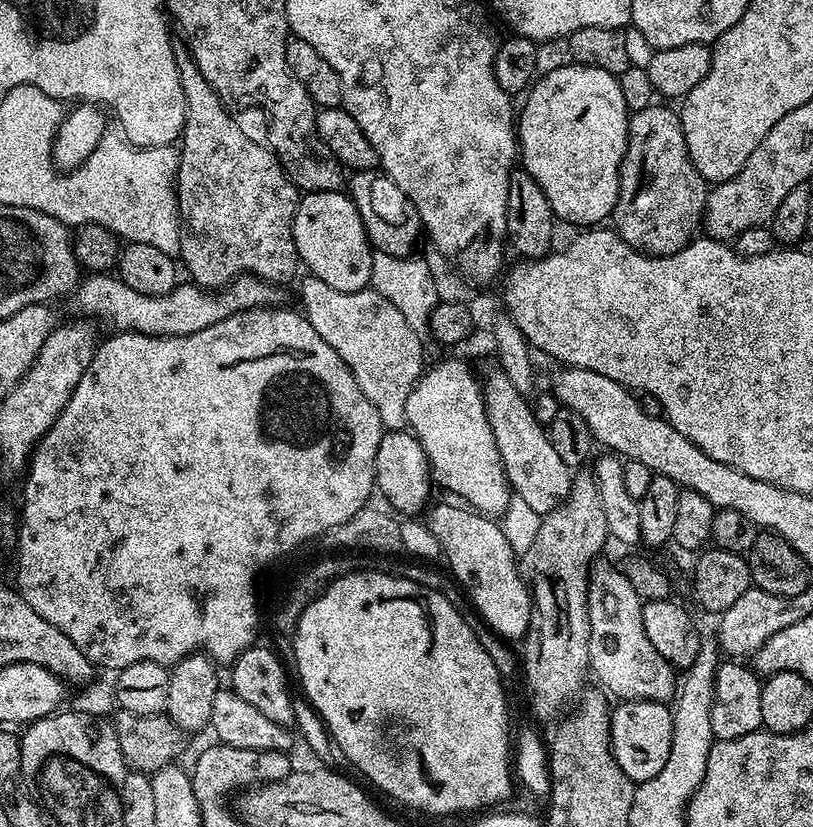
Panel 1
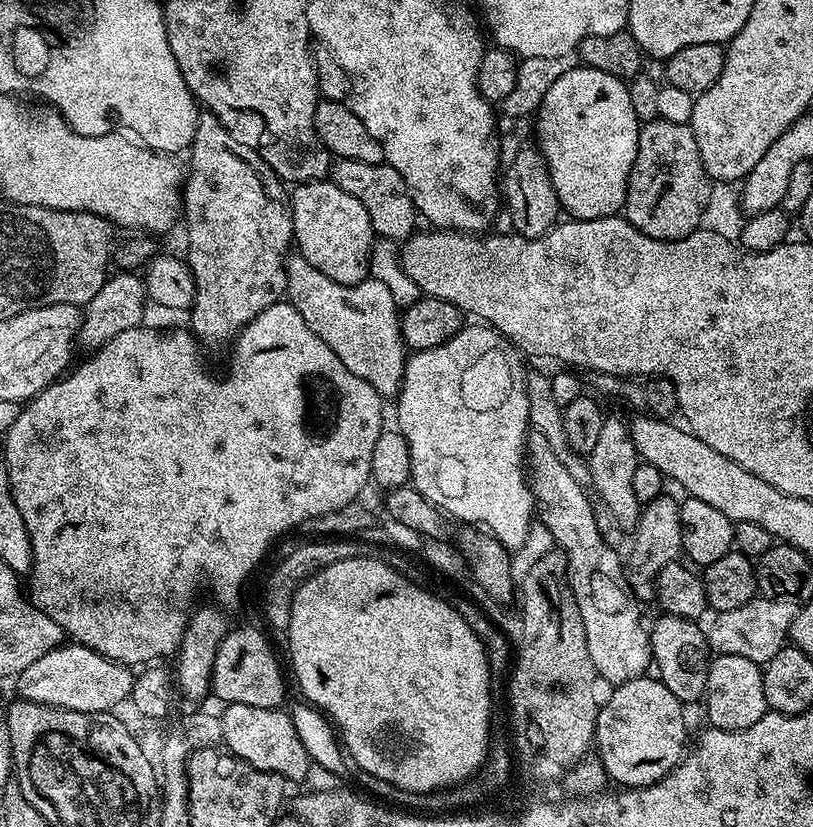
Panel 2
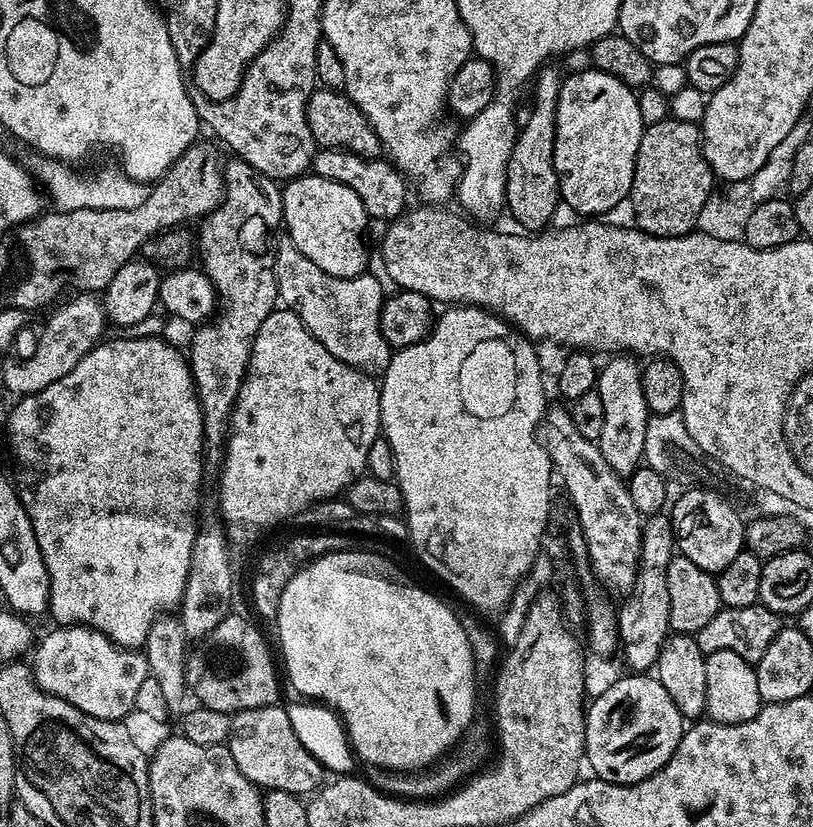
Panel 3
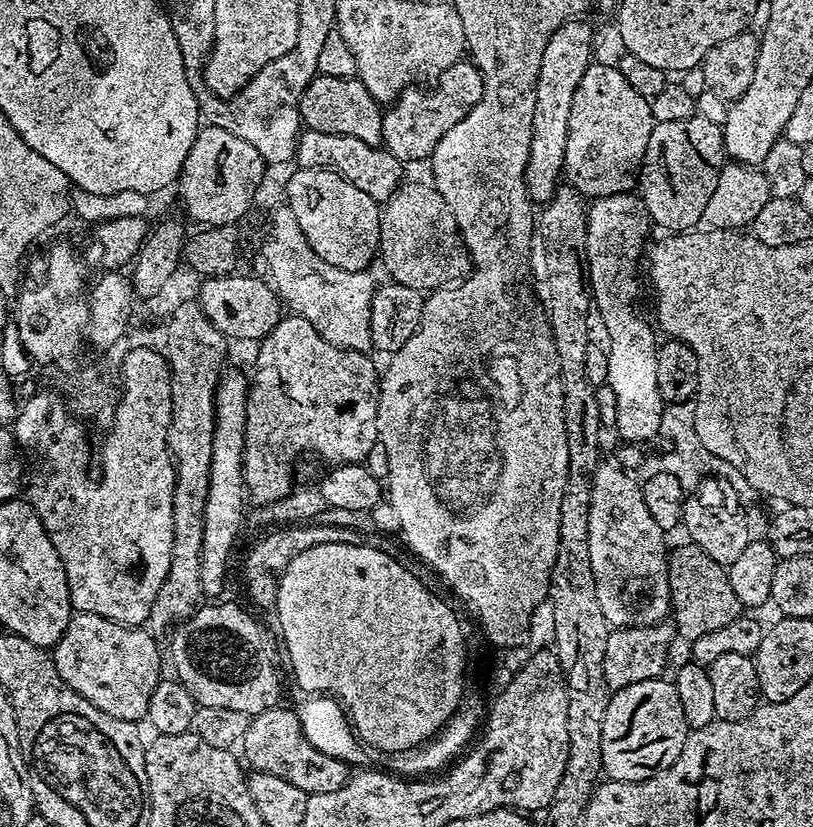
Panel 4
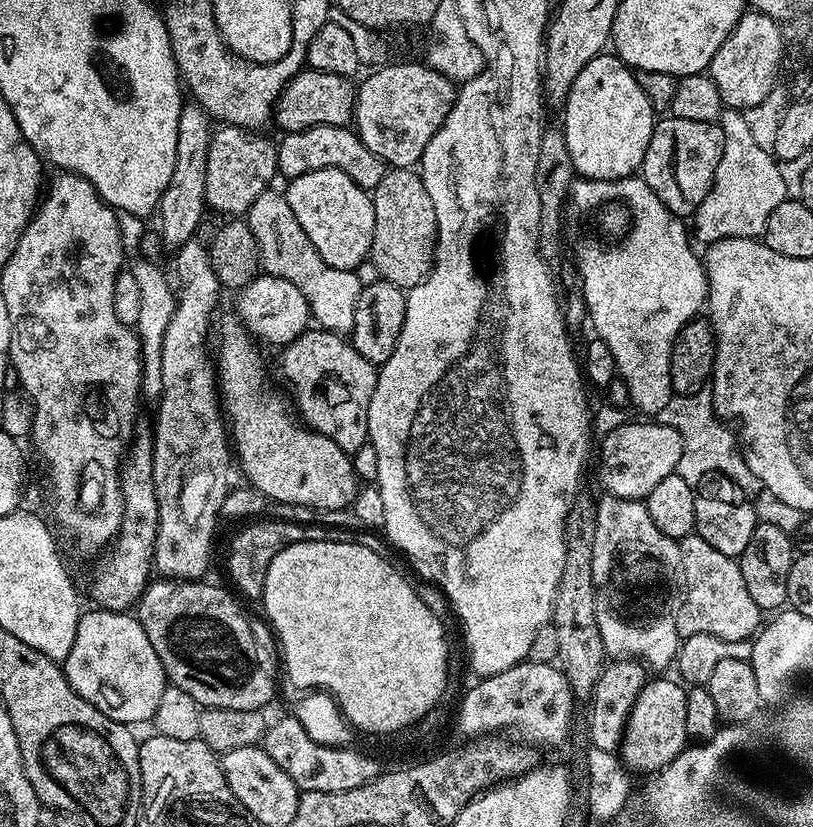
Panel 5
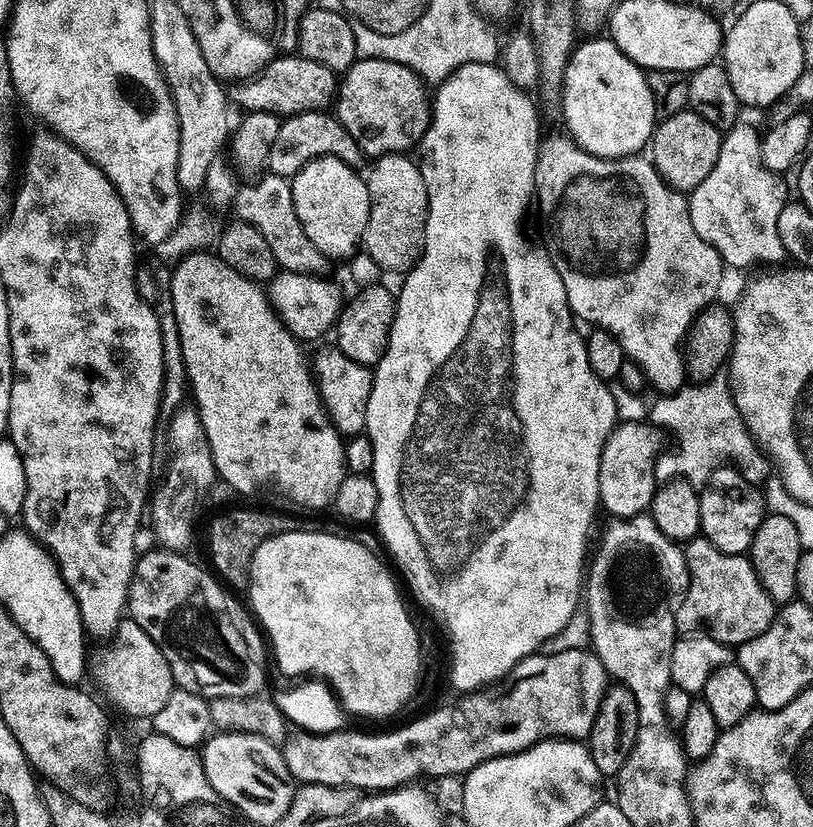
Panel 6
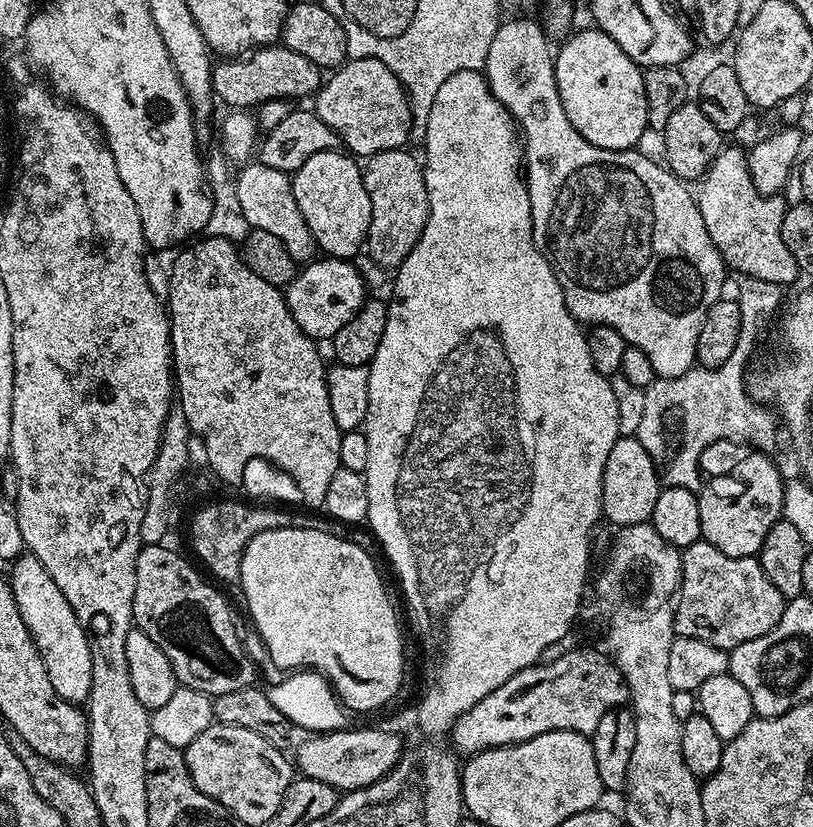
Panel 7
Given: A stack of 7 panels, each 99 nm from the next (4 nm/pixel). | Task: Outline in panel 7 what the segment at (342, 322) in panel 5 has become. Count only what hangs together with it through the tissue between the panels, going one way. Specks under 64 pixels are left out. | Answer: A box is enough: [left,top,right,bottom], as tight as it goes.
[235,162,318,262]

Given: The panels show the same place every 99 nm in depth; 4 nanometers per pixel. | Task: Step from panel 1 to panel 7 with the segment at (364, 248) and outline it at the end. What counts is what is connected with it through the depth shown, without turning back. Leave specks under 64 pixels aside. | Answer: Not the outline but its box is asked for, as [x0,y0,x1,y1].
[292,150,370,260]

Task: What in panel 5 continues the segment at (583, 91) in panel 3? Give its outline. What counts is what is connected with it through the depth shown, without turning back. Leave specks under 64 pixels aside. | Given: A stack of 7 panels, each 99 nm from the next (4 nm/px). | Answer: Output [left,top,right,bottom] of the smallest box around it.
[562,54,654,180]

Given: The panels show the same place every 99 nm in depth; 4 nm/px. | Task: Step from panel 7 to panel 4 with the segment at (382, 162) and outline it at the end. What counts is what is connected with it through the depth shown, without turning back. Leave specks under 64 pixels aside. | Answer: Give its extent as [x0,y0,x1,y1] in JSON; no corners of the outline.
[378,180,470,294]

